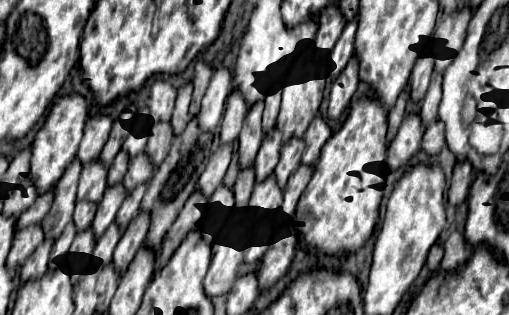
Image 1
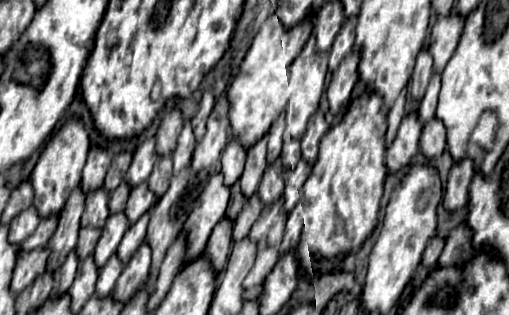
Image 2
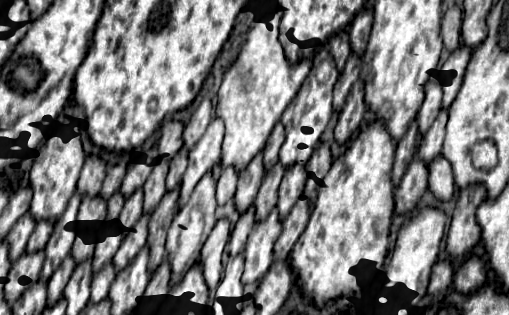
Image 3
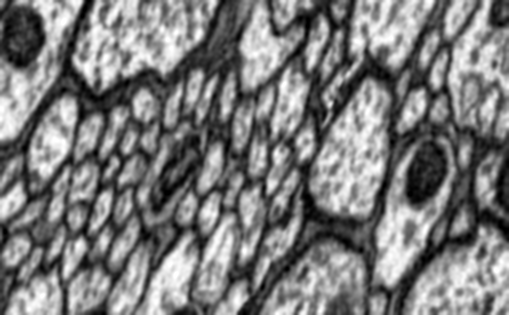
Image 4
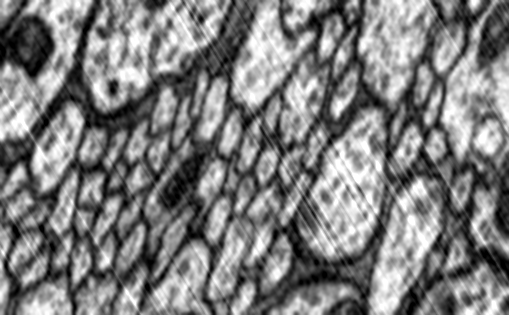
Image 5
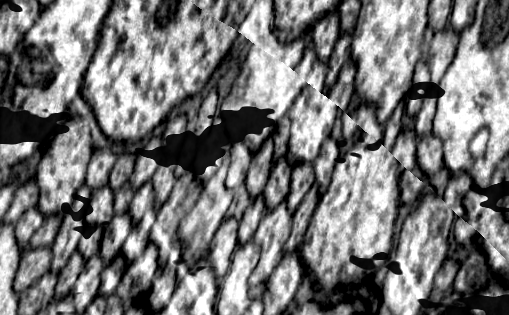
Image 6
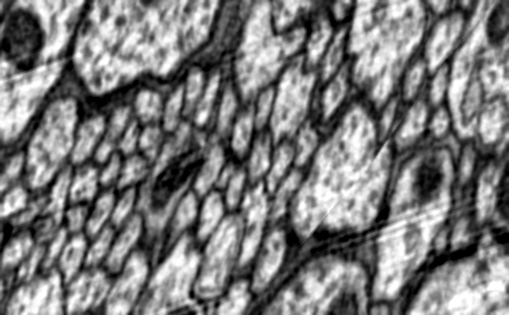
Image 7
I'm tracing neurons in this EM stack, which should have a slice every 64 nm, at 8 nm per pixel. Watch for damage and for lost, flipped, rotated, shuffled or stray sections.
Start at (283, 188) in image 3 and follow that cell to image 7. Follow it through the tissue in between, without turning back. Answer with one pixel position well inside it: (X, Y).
(282, 156)

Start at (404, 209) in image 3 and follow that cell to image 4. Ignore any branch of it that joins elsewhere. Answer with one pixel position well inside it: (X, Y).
(415, 110)

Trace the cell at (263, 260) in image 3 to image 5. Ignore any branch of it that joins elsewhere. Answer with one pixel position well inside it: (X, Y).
(263, 212)

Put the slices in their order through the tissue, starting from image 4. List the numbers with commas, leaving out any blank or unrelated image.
4, 7, 1, 5, 2, 6, 3

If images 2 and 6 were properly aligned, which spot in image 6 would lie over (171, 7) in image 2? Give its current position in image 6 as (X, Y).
(176, 0)

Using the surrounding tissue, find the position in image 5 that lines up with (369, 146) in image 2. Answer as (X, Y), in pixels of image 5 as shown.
(372, 160)

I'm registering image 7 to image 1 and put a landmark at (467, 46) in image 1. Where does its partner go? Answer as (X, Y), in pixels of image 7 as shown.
(475, 37)

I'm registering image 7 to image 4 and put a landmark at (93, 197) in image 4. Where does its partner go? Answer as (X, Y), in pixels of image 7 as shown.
(93, 191)

